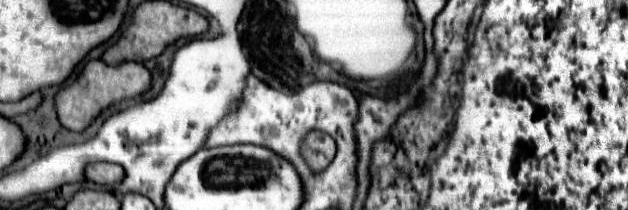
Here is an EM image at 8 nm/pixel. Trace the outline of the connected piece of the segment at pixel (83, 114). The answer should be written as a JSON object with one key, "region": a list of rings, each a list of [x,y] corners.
{"region":[[[88,61],[82,75],[56,93],[54,107],[58,113],[58,121],[62,127],[66,127],[70,131],[82,131],[112,101],[136,97],[142,91],[146,91],[150,87],[150,79],[152,79],[150,71],[142,63],[132,63],[132,61],[126,63],[124,61],[118,65],[106,65],[102,61]]]}

